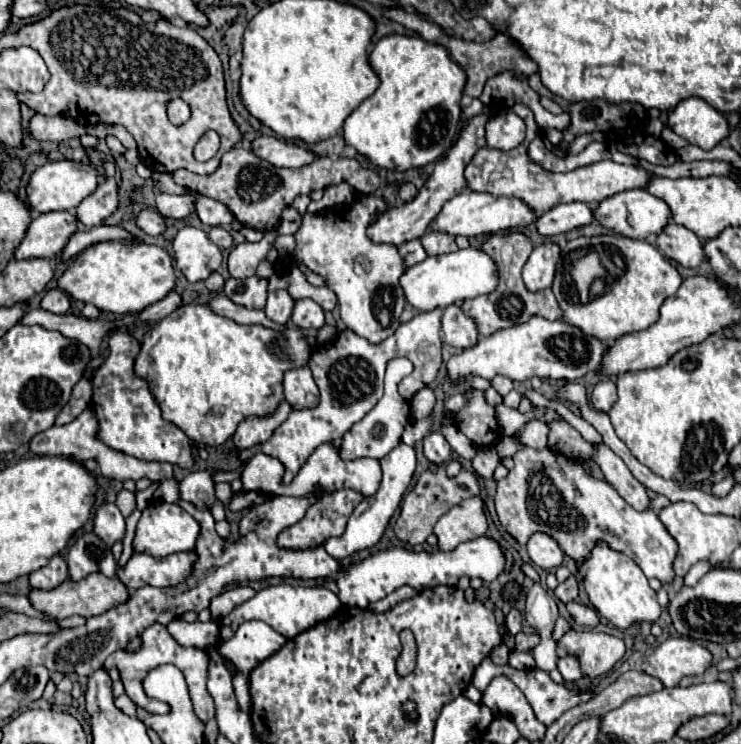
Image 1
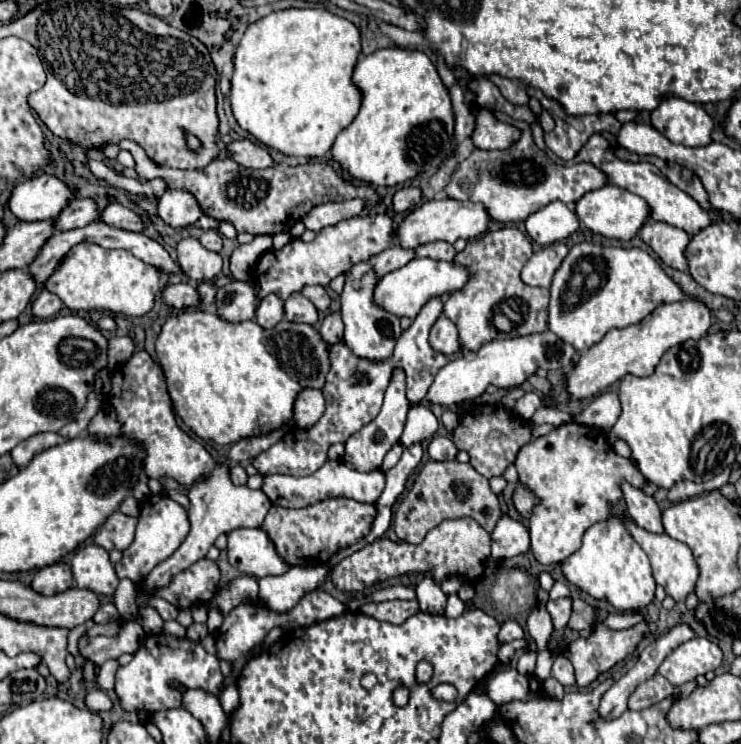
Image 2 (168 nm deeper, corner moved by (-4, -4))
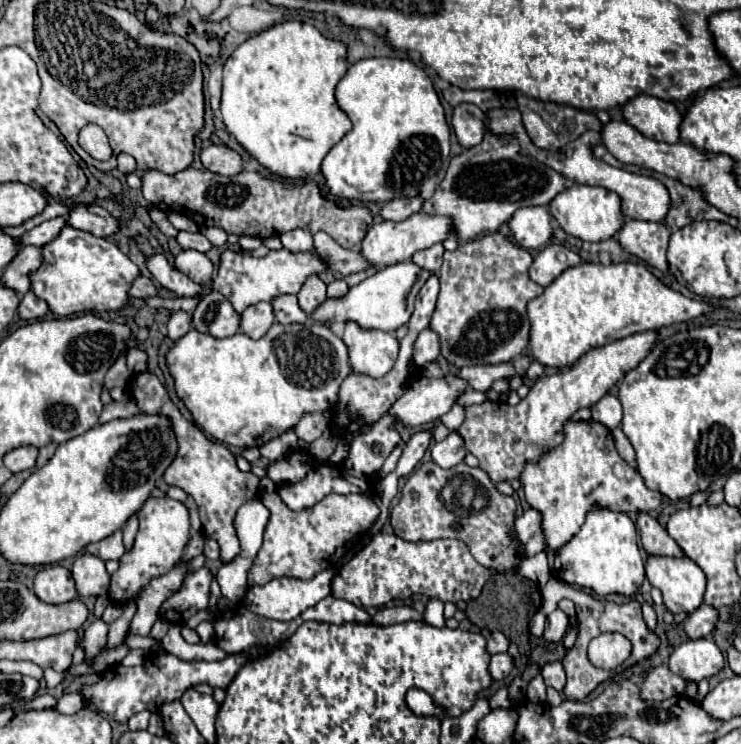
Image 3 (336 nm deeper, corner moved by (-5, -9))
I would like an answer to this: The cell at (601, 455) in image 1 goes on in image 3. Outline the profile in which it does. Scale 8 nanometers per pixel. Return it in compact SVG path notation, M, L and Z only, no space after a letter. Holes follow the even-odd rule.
M645 511L637 513L637 529L641 535L641 543L649 555L673 555L673 557L683 555L683 551L669 537L665 527L661 527L659 521L653 519L649 513Z

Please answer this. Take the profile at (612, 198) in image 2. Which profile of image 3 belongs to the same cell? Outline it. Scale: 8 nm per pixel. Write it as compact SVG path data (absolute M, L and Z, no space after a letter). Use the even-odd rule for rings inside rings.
M571 185L563 195L557 195L549 203L551 215L559 221L559 225L573 237L583 241L607 241L617 235L625 223L623 201L617 193L607 191L603 187L587 187L587 185Z

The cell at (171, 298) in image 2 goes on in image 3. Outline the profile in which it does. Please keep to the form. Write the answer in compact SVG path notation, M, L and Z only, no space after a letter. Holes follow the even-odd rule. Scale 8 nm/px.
M139 277L133 287L131 287L131 295L139 297L139 299L147 299L147 297L157 297L159 295L159 287L147 279L147 277Z

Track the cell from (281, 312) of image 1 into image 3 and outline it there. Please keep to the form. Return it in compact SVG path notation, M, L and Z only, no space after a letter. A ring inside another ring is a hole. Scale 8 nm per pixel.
M265 301L257 303L255 307L247 307L247 311L241 313L241 331L245 335L251 335L251 339L263 337L273 323L275 323L273 305Z

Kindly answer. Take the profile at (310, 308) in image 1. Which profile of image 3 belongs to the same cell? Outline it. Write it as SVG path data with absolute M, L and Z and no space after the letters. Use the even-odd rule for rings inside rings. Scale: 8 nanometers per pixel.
M281 295L279 299L273 301L273 311L279 323L287 325L287 323L305 323L307 321L307 313L299 307L297 297L295 295Z

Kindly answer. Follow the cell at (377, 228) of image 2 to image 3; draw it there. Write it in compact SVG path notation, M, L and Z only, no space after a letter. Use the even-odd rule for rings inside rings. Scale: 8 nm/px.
M279 249L279 251L269 251L265 257L247 257L235 251L225 251L221 255L221 265L219 273L213 281L213 291L219 291L231 299L235 311L243 313L247 307L259 303L259 301L273 301L281 295L297 295L303 283L311 275L321 275L327 271L329 265L317 255L315 249L305 251L305 253L293 253L289 249Z

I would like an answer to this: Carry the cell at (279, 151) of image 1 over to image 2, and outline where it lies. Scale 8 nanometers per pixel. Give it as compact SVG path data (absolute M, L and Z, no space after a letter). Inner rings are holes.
M234 140L234 142L226 144L226 150L228 150L228 156L234 162L238 162L240 166L246 166L246 168L270 168L270 166L274 166L266 148L250 142L250 140Z

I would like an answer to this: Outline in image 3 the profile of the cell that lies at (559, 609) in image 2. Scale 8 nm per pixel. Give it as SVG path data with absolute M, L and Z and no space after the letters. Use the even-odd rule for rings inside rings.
M555 609L553 613L547 615L547 627L543 639L549 643L557 643L565 637L567 627L569 627L569 617L561 609Z

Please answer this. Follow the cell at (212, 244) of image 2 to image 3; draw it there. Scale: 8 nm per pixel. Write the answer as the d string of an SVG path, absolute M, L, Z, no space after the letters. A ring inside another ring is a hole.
M181 231L181 233L177 235L177 241L179 241L179 245L181 245L183 249L195 249L195 251L201 251L201 253L207 253L207 251L213 249L211 241L209 241L205 235L201 235L201 233Z

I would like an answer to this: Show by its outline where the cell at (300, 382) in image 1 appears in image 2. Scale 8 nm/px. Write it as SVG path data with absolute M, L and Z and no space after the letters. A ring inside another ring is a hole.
M302 390L294 404L294 418L290 420L290 426L294 428L310 428L318 418L324 414L324 396L320 390Z

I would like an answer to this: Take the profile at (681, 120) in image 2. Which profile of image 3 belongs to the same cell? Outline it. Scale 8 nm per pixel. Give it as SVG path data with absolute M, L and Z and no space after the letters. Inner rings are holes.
M639 95L623 107L623 115L627 123L649 139L663 143L677 143L681 139L679 125L683 121L683 113L671 101Z

